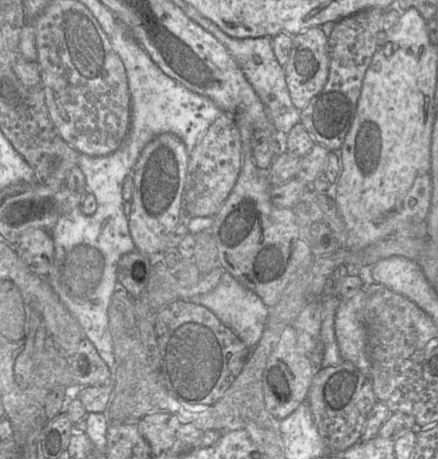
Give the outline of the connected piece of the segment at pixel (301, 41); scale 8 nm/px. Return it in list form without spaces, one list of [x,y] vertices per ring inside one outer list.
[[[320,26],[309,28],[293,36],[290,57],[284,66],[284,71],[291,100],[300,111],[322,91],[327,82],[329,74],[327,42],[328,36]]]

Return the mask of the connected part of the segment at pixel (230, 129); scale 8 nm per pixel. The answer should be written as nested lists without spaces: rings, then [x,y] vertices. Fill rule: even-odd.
[[[221,113],[189,155],[183,208],[189,217],[214,217],[234,188],[241,169],[241,135],[233,114]]]

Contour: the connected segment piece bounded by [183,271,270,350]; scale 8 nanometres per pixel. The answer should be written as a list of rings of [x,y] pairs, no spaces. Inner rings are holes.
[[[225,271],[212,291],[183,300],[204,306],[212,311],[224,325],[236,333],[250,350],[258,344],[270,310],[254,292],[245,288]]]

